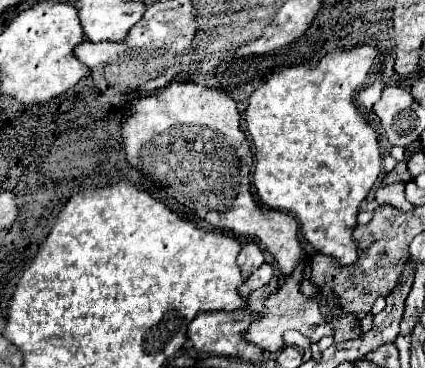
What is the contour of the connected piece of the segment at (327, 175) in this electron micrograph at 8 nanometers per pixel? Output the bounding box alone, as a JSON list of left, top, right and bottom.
[246,45,380,265]

